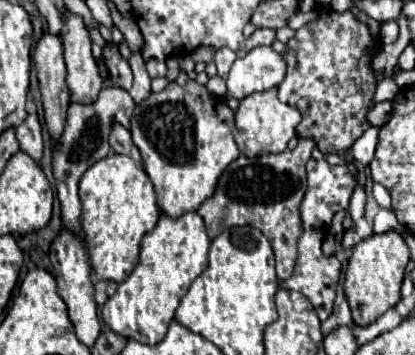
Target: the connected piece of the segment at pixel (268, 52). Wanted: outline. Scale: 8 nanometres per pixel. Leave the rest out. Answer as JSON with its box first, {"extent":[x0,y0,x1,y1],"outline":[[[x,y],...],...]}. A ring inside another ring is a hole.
{"extent":[227,47,285,101],"outline":[[[255,47],[233,63],[227,75],[227,93],[241,101],[251,93],[277,87],[283,81],[285,69],[283,57],[271,47]]]}

